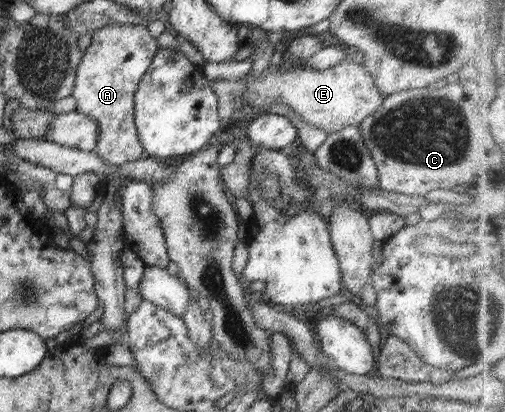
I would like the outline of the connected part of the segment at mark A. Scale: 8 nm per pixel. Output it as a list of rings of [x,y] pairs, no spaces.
[[[144,23],[103,25],[99,30],[93,30],[92,43],[84,52],[84,57],[76,69],[76,85],[71,95],[76,100],[76,112],[89,116],[98,124],[100,133],[95,152],[113,168],[145,156],[145,149],[138,138],[135,125],[134,95],[159,49],[157,39],[148,32]]]

